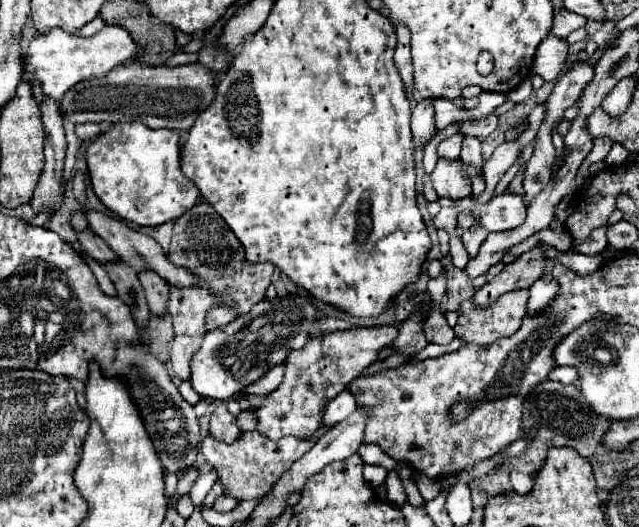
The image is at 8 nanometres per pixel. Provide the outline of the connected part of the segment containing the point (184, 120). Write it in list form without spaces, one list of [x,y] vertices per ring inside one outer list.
[[[190,63],[190,65],[180,65],[180,67],[148,67],[148,65],[120,65],[114,67],[106,77],[100,79],[88,79],[78,83],[76,87],[68,89],[64,93],[64,97],[60,99],[60,109],[64,113],[66,121],[72,123],[132,123],[132,121],[140,121],[146,127],[152,129],[176,129],[176,131],[188,131],[196,117],[200,115],[200,111],[204,111],[212,99],[214,99],[214,75],[198,65],[198,63]]]

